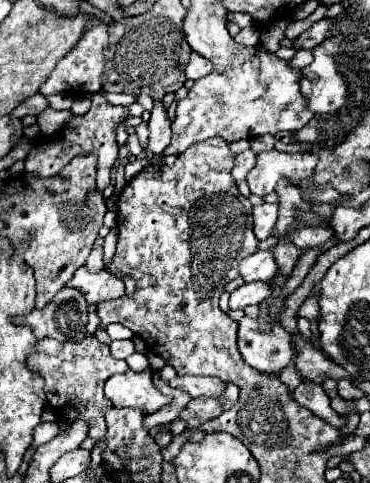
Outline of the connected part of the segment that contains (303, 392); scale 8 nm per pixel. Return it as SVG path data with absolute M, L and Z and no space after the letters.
M302 380L300 386L294 390L292 396L294 396L302 406L306 406L306 408L312 410L316 416L320 416L324 422L332 424L334 428L344 426L344 418L332 410L330 398L326 396L326 392L322 390L320 384L314 384L314 382L310 382L310 380Z

